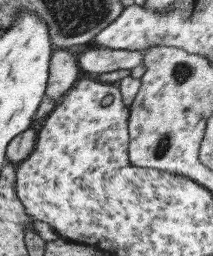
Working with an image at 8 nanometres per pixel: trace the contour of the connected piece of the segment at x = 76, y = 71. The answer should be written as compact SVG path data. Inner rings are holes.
M64 47L55 49L49 63L49 76L45 95L59 101L65 93L78 81L81 67L76 56Z

